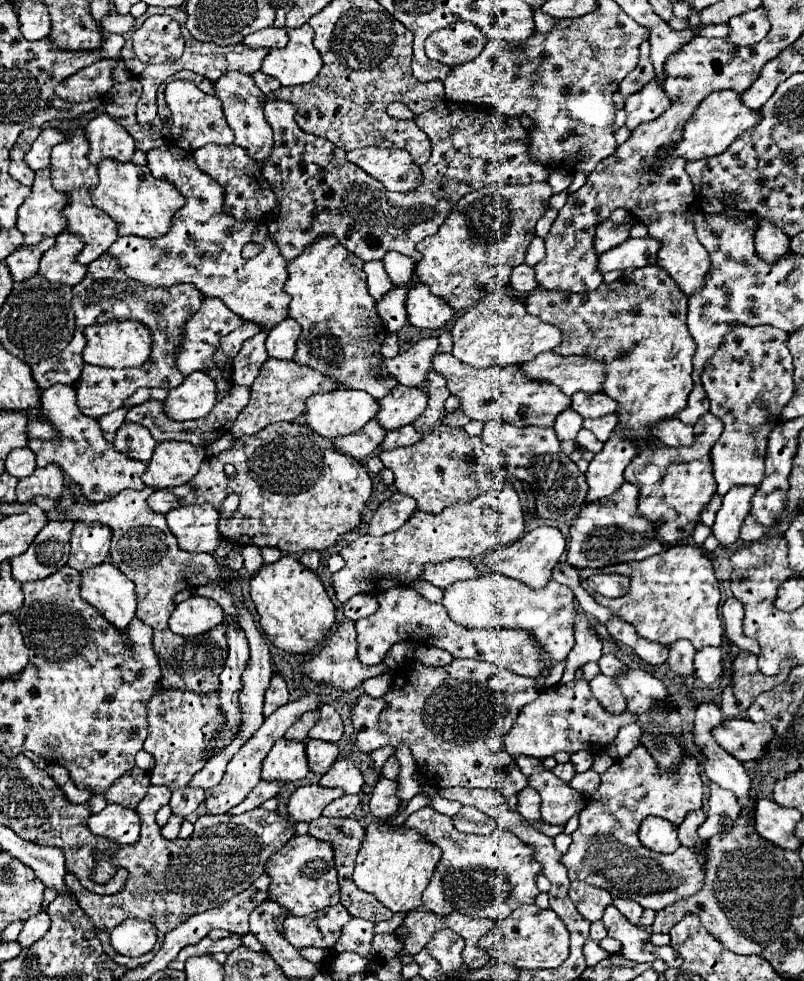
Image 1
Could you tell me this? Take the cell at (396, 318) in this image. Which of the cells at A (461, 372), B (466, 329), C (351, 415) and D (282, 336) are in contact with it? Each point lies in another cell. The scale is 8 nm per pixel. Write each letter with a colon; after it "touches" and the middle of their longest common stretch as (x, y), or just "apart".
A: apart
B: apart
C: apart
D: apart

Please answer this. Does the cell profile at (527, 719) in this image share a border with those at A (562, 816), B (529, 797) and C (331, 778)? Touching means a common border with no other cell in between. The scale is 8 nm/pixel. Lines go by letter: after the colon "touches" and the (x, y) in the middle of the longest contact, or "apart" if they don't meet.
A: touches (527, 756)
B: apart
C: apart

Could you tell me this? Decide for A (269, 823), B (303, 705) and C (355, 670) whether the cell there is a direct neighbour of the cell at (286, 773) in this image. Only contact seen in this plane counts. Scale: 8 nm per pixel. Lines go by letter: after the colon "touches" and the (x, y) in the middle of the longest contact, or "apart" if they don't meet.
A: apart
B: touches (267, 754)
C: apart

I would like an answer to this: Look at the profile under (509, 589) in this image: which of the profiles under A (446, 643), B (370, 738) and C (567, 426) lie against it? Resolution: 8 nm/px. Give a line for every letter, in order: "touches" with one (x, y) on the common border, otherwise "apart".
A: touches (500, 628)
B: touches (534, 685)
C: apart

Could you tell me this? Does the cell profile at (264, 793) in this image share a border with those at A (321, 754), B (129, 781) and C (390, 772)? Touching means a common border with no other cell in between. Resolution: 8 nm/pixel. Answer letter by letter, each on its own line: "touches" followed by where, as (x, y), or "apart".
A: apart
B: apart
C: apart

